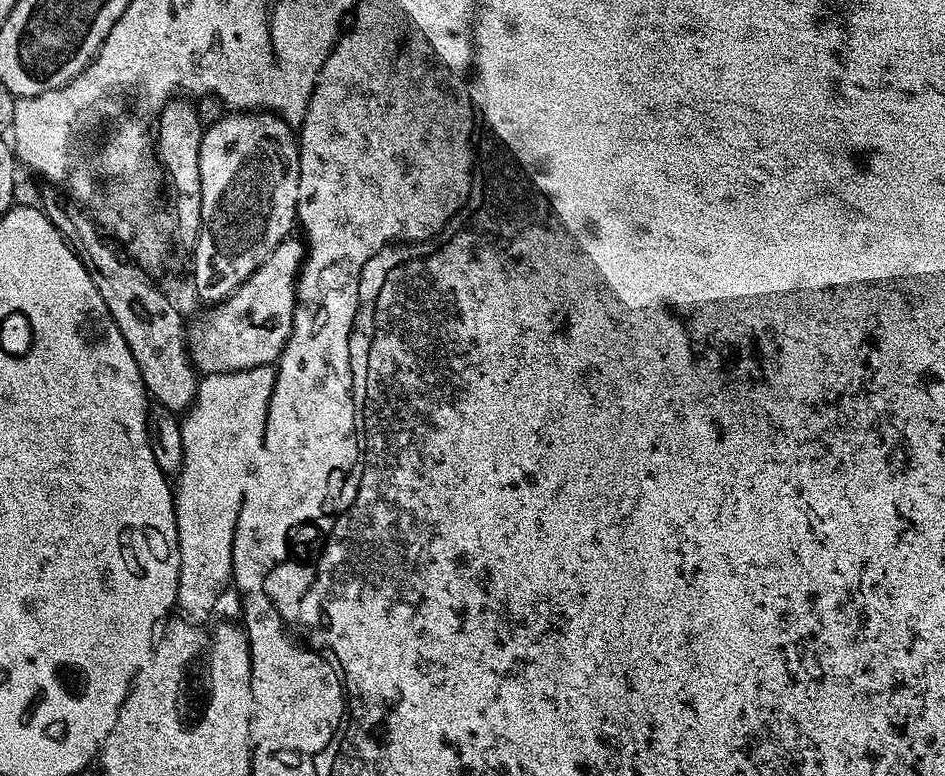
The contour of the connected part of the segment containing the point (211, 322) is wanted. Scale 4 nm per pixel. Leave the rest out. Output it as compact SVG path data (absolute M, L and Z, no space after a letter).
M289 238L266 258L266 262L253 274L230 299L209 307L205 316L191 321L187 329L188 350L198 373L204 376L217 376L231 372L245 372L255 368L267 368L275 365L284 353L288 340L292 336L294 314L296 313L296 285L300 278L300 269L306 259L306 248L299 239Z

